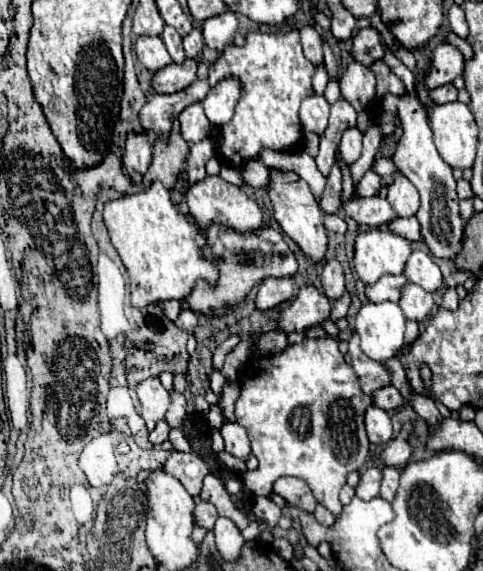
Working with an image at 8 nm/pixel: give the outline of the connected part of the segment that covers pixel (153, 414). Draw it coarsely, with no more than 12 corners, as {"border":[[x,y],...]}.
{"border":[[159,378],[137,386],[143,420],[153,430],[171,404]]}

